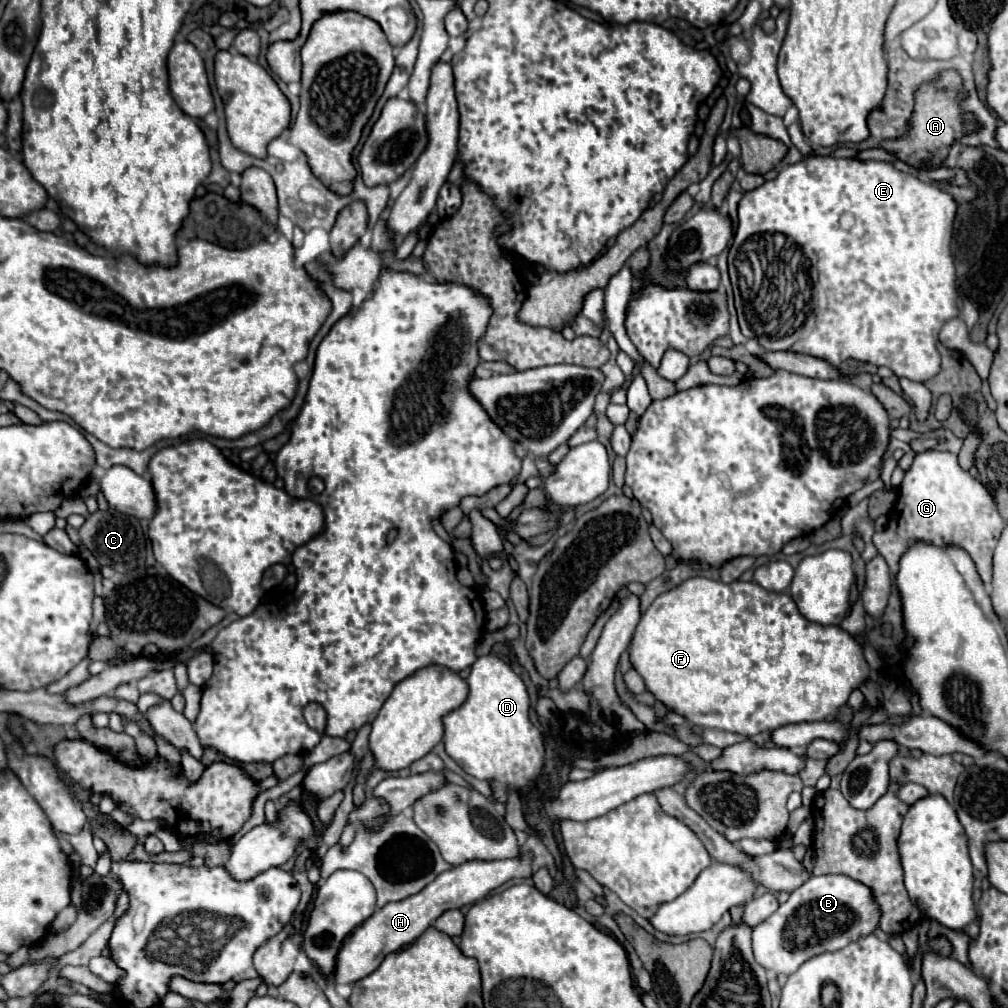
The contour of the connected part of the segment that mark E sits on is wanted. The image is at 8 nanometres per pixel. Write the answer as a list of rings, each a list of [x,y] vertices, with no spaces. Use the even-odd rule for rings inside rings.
[[[813,156],[813,158],[803,158],[797,164],[789,164],[789,166],[781,168],[777,178],[767,180],[763,186],[755,188],[751,192],[745,192],[739,202],[739,208],[737,208],[739,224],[737,224],[737,230],[733,236],[733,244],[729,248],[729,276],[731,276],[731,284],[733,284],[735,310],[737,310],[737,320],[739,320],[741,332],[747,338],[755,338],[765,350],[789,350],[789,352],[797,352],[797,354],[807,354],[813,358],[821,358],[835,368],[839,368],[841,362],[853,358],[853,360],[869,362],[875,366],[887,366],[899,378],[909,378],[913,382],[925,382],[925,380],[933,378],[941,366],[941,358],[935,348],[937,334],[947,320],[957,316],[957,304],[955,304],[955,300],[957,300],[955,278],[957,276],[955,276],[955,266],[953,266],[953,258],[951,258],[951,250],[949,250],[953,218],[955,218],[955,200],[949,194],[935,188],[931,182],[925,182],[925,180],[919,180],[915,176],[895,170],[893,164],[889,164],[889,162]],[[799,252],[807,260],[809,260],[809,252],[815,254],[819,292],[813,290],[811,282],[797,282],[797,254]]]

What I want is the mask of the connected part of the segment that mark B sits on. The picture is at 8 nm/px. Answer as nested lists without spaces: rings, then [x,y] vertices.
[[[809,874],[809,878],[789,894],[789,900],[767,920],[753,928],[755,962],[775,974],[793,974],[797,968],[823,952],[837,952],[847,944],[875,932],[881,908],[869,886],[843,874]]]

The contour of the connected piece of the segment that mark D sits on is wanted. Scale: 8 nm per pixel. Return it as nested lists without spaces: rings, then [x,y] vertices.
[[[487,654],[479,656],[475,664],[471,666],[471,672],[467,676],[467,686],[469,686],[469,696],[467,700],[453,712],[443,716],[443,744],[445,752],[471,776],[481,778],[481,780],[491,780],[495,798],[505,802],[505,786],[515,786],[523,788],[529,780],[535,780],[541,772],[543,758],[545,758],[545,748],[539,730],[533,726],[529,720],[529,694],[523,684],[523,680],[511,670],[509,664],[505,664],[499,656]]]

